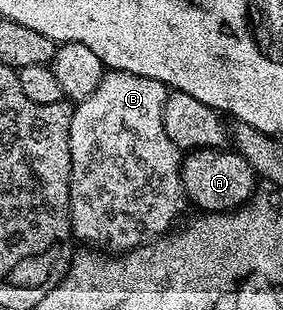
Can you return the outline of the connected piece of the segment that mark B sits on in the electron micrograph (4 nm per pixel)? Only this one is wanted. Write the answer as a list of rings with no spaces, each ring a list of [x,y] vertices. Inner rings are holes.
[[[107,70],[100,85],[96,85],[96,93],[92,93],[86,99],[77,100],[70,126],[70,230],[75,240],[83,239],[86,242],[83,244],[93,245],[106,253],[133,251],[135,247],[153,243],[155,239],[167,234],[177,224],[174,222],[181,217],[182,210],[188,207],[186,191],[182,188],[183,156],[180,154],[180,148],[168,137],[168,133],[164,133],[164,101],[167,94],[166,84],[152,77]]]

